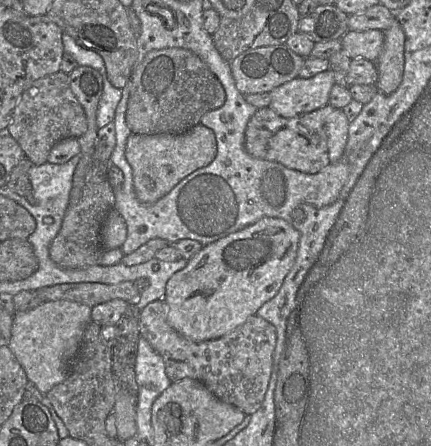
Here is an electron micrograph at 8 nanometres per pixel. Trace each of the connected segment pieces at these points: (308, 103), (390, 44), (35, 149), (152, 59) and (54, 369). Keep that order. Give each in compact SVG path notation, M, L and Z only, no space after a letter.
M328 69L311 78L297 77L275 89L271 93L271 107L278 115L292 118L329 105L330 92L335 85L334 73Z
M397 21L384 32L382 52L376 62L377 88L384 94L393 93L400 85L404 72L405 34Z
M61 70L37 79L23 90L7 129L33 165L47 162L51 149L60 141L79 138L87 131L87 119L81 104L69 86L69 76Z
M178 47L152 50L131 76L126 122L133 134L181 135L200 124L202 117L222 107L225 89L208 65L194 52Z
M70 300L47 301L29 311L15 311L8 345L24 369L28 382L33 383L42 394L46 394L66 379L70 365L80 347L84 330L92 321L91 315L89 306Z

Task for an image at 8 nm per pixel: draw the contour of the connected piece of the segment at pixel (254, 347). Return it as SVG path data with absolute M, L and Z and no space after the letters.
M164 299L146 305L140 312L140 334L162 357L165 372L171 382L191 378L203 383L219 400L251 415L261 406L269 384L276 329L257 314L250 316L232 332L213 340L191 341L168 323L168 308Z

